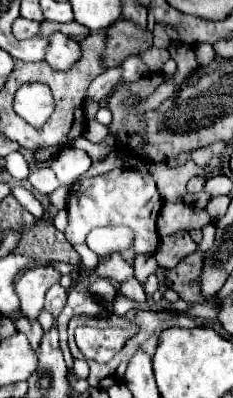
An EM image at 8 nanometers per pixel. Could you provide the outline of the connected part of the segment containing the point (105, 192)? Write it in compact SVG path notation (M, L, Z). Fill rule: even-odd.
M128 167L112 169L104 175L82 179L70 191L68 201L68 227L64 231L70 243L86 243L86 235L100 225L124 225L134 231L134 241L130 249L120 251L122 259L128 265L134 265L134 257L138 255L154 255L160 243L160 235L156 231L156 219L162 209L162 197L158 195L156 181L148 173L140 173Z

